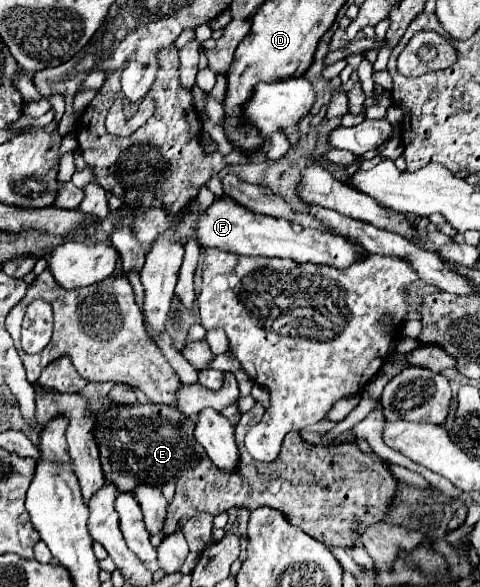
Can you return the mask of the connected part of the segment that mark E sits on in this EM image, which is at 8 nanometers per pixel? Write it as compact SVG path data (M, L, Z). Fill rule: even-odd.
M104 402L102 410L104 416L98 418L96 424L96 442L106 480L116 484L122 492L132 492L140 482L162 486L168 480L176 480L176 496L168 506L164 526L166 534L178 530L178 520L182 516L196 516L200 512L218 516L236 506L248 510L270 506L280 510L292 526L302 528L328 548L340 546L350 550L358 546L358 524L376 524L384 520L396 496L398 482L388 466L376 454L364 454L358 446L348 446L346 442L344 446L314 446L302 440L298 432L290 432L282 442L278 460L264 464L250 458L244 448L244 436L262 420L260 402L256 402L236 426L240 466L234 474L224 474L212 466L204 448L192 436L192 420L176 408L164 404L112 406ZM276 488L280 488L280 492Z

